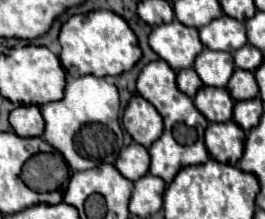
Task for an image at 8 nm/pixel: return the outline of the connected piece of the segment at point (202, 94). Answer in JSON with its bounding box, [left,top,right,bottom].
[194,87,234,121]

